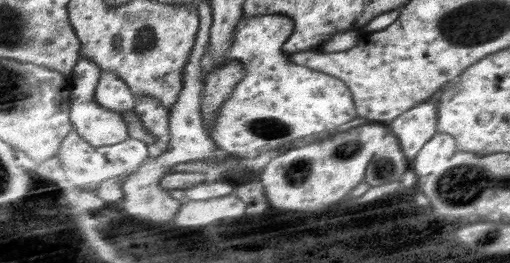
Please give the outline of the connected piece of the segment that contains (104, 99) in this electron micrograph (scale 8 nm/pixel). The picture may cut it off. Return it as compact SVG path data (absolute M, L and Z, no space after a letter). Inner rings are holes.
M112 73L100 75L94 96L96 96L95 101L100 106L119 115L122 115L127 110L133 110L135 107L134 97L127 84L122 81L122 78L118 78Z

